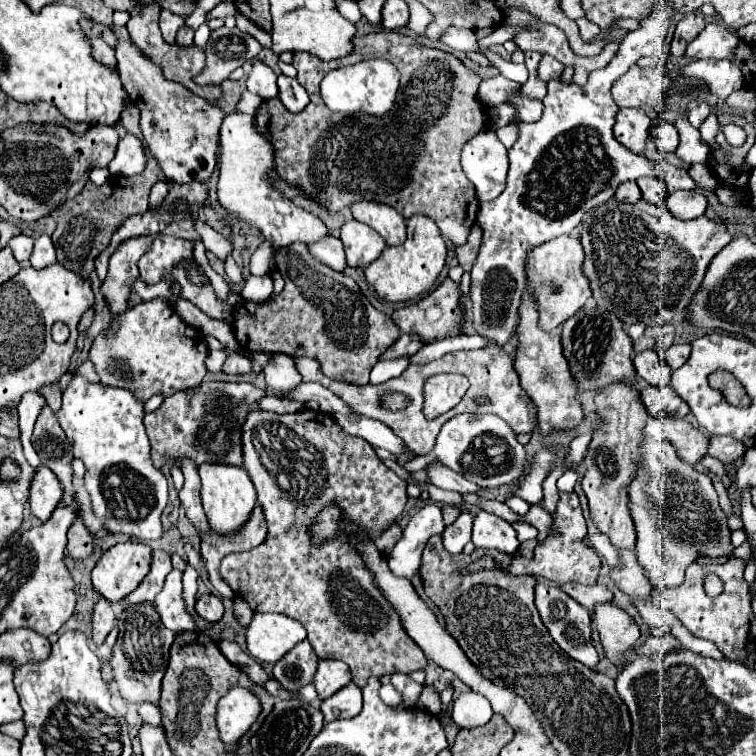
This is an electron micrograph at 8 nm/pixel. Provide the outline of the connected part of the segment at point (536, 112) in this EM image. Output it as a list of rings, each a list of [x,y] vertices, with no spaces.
[[[513,95],[511,101],[517,105],[517,115],[523,123],[535,123],[543,115],[543,103],[541,101],[521,99],[519,95]]]

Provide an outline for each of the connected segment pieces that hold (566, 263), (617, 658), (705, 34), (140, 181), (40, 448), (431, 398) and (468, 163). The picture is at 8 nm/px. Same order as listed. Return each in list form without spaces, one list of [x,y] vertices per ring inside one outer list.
[[[567,235],[539,245],[527,255],[527,263],[525,263],[527,285],[535,293],[535,299],[539,303],[539,317],[543,329],[551,331],[553,327],[573,317],[591,297],[587,279],[581,273],[581,263],[583,263],[583,247],[579,239]]]
[[[611,601],[593,607],[593,623],[613,665],[619,665],[623,661],[623,651],[631,649],[635,639],[639,639],[641,635],[633,617]]]
[[[711,21],[705,29],[689,43],[684,53],[691,59],[729,59],[731,63],[739,65],[737,53],[737,35],[731,33],[723,23]]]
[[[147,153],[147,165],[145,171],[133,177],[121,177],[113,175],[109,181],[101,187],[97,187],[93,181],[87,181],[85,189],[59,209],[51,211],[51,217],[57,221],[57,231],[51,235],[53,245],[57,249],[57,261],[63,263],[67,269],[75,271],[79,277],[89,279],[93,273],[93,261],[95,257],[107,247],[113,231],[133,213],[145,213],[149,207],[149,191],[155,181],[161,181],[163,171],[159,165],[155,165],[155,159]]]
[[[45,407],[35,423],[35,431],[31,437],[31,443],[37,453],[47,453],[43,457],[43,465],[49,467],[61,481],[63,485],[63,503],[71,505],[75,501],[75,489],[73,489],[73,453],[71,453],[71,443],[67,441],[63,429],[57,423],[55,413]]]
[[[431,375],[423,387],[423,415],[435,419],[449,411],[467,391],[467,379],[463,375]]]
[[[483,129],[467,141],[461,165],[467,179],[475,185],[479,201],[491,201],[505,189],[507,149],[493,129]]]

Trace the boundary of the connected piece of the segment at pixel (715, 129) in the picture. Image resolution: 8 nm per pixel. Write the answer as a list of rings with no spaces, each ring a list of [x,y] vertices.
[[[710,114],[699,128],[702,139],[710,146],[711,149],[716,147],[713,144],[713,140],[718,132],[723,130],[723,127],[725,127],[725,125],[721,126],[717,117],[714,114]]]

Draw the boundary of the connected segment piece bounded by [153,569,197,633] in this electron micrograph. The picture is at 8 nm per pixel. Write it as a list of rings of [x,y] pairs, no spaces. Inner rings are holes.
[[[173,569],[173,573],[167,575],[163,591],[155,597],[153,605],[157,607],[161,621],[167,629],[175,633],[185,633],[185,631],[195,631],[195,619],[187,611],[187,605],[183,601],[183,585],[181,585],[181,573]]]

